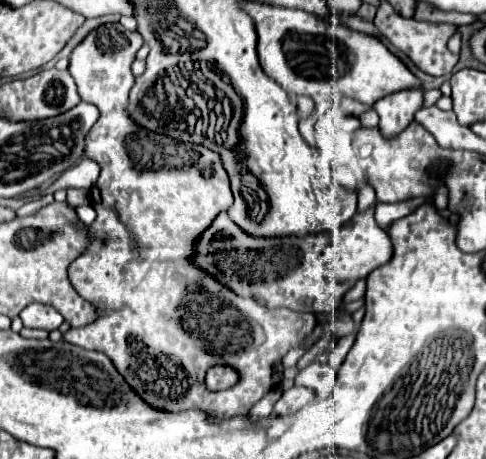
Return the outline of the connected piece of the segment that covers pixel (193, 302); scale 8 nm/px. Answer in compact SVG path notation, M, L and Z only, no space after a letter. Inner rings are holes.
M105 24L89 32L71 54L69 74L75 78L81 98L95 104L101 112L101 118L85 138L85 156L101 164L101 174L91 188L91 204L97 212L91 224L95 242L69 266L69 280L83 298L97 304L101 316L85 328L71 328L63 338L69 344L107 354L125 380L133 384L135 392L145 396L155 408L201 408L217 418L247 414L271 388L281 384L283 356L311 336L313 320L317 318L289 308L265 308L253 298L239 298L189 264L189 244L197 240L219 212L229 210L233 194L227 172L215 152L199 144L173 144L167 136L141 128L127 114L129 92L135 84L131 64L141 46L143 38L137 32L125 30L121 24Z

